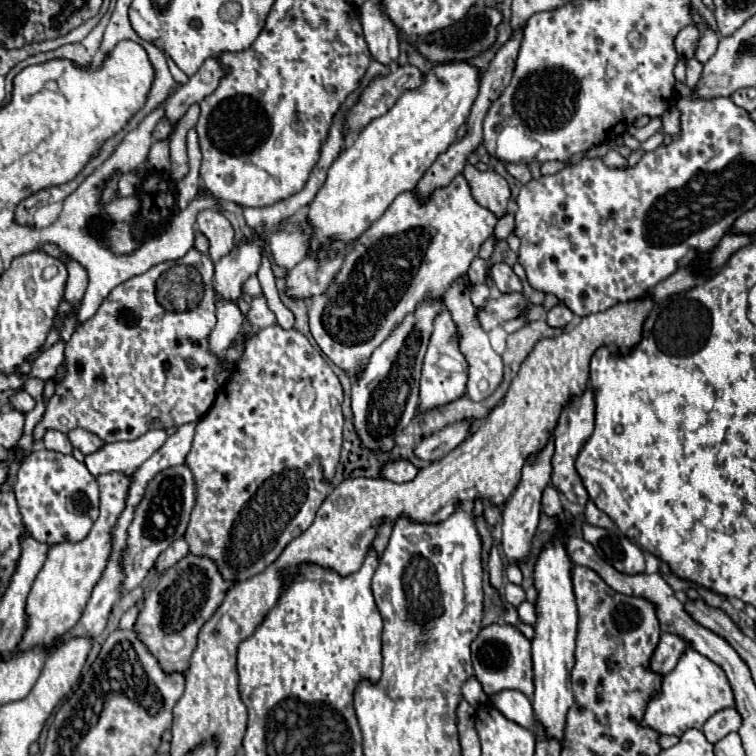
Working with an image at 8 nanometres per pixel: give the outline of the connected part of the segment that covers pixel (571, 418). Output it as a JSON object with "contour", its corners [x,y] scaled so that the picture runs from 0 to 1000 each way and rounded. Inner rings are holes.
{"contour":[[[775,512],[772,515],[772,522],[765,522],[765,525],[757,525],[757,530],[746,538],[741,554],[738,554],[738,562],[733,567],[733,578],[735,578],[735,597],[733,597],[733,604],[730,604],[730,639],[733,644],[754,663],[754,665],[762,665],[762,668],[775,668],[778,665],[778,649],[759,618],[759,610],[762,610],[762,602],[767,599],[772,583],[783,575],[783,567],[786,567],[786,522],[783,522],[783,515]]]}

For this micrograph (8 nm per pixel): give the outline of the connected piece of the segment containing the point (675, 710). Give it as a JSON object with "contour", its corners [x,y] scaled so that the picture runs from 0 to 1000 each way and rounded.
{"contour":[[[910,856],[892,888],[878,896],[876,919],[857,930],[852,959],[868,964],[876,972],[902,972],[910,964],[929,964],[929,959],[944,943],[960,935],[971,935],[971,917],[958,888],[939,872],[931,872],[931,866],[926,866],[915,856]]]}

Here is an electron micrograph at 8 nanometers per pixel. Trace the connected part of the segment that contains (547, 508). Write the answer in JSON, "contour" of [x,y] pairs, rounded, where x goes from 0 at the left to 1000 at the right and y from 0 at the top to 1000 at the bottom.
{"contour":[[[725,642],[725,644],[720,647],[720,652],[717,652],[717,676],[720,676],[722,681],[741,681],[741,679],[743,679],[741,655],[738,655],[738,649],[735,649],[730,642]]]}

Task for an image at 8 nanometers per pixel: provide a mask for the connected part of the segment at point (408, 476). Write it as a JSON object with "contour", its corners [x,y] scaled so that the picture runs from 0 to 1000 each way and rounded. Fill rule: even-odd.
{"contour":[[[524,607],[524,610],[511,610],[503,620],[503,631],[524,639],[537,639],[550,631],[553,620],[540,610],[540,607]]]}

